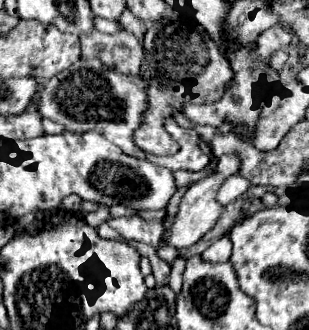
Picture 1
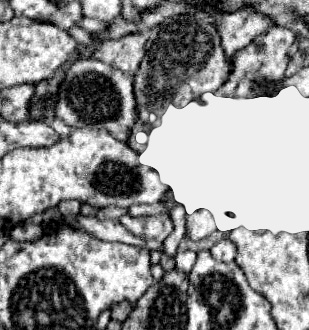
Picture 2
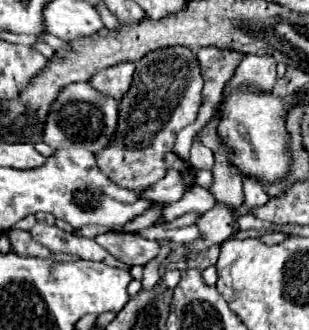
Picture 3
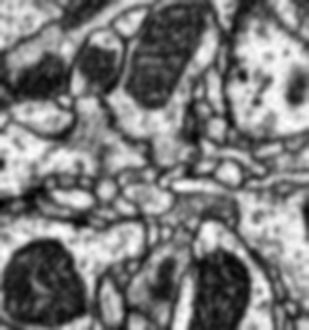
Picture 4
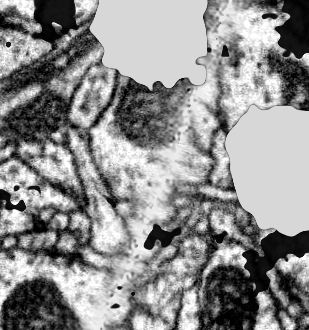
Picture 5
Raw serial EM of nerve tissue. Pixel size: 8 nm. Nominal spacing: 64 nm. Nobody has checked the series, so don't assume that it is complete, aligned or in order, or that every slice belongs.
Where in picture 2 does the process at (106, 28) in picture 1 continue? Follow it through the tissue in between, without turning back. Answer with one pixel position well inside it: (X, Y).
(89, 25)

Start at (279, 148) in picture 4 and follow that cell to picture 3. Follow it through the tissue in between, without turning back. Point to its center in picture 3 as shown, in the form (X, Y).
(255, 196)

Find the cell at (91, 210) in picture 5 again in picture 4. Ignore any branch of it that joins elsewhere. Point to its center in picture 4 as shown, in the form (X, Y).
(106, 190)

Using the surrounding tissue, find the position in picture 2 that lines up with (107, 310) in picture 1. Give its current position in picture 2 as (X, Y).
(115, 313)

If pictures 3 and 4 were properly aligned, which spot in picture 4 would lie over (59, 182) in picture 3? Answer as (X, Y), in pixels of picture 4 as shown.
(81, 138)

